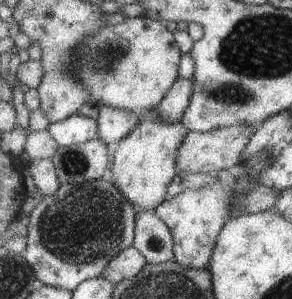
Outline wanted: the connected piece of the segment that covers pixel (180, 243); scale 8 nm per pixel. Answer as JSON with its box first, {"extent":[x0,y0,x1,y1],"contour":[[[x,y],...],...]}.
{"extent":[157,171,232,269],"contour":[[[218,171],[220,180],[213,185],[193,188],[167,198],[157,209],[157,215],[169,226],[174,237],[174,259],[188,268],[207,269],[212,264],[217,242],[230,217],[232,181],[230,172]]]}

